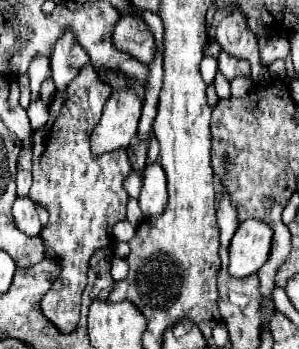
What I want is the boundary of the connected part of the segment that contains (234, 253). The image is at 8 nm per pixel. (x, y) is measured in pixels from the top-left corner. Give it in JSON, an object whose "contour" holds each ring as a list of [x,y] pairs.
{"contour":[[[259,220],[239,224],[229,246],[229,274],[243,278],[255,274],[269,258],[273,230]]]}

